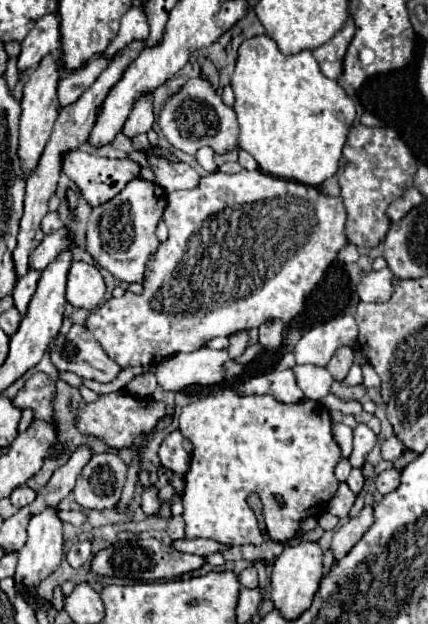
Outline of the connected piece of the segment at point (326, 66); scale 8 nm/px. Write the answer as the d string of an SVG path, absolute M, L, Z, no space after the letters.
M348 16L346 26L330 42L326 42L324 46L320 46L312 52L326 78L338 80L342 76L342 60L344 60L344 54L346 54L346 48L350 44L352 36L354 36L354 22Z

